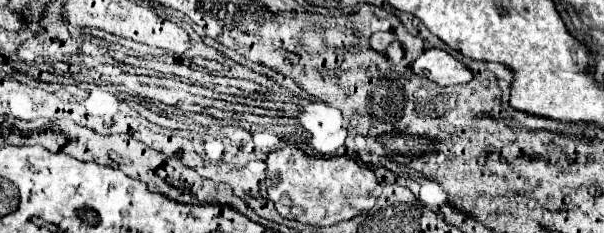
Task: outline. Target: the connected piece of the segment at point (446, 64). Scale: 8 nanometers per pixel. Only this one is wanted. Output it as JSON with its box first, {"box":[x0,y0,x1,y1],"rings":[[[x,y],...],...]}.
{"box":[411,48,473,86],"rings":[[[439,48],[423,50],[423,54],[411,64],[411,70],[417,76],[425,76],[439,86],[465,84],[473,78],[469,68],[465,68],[457,58]]]}

